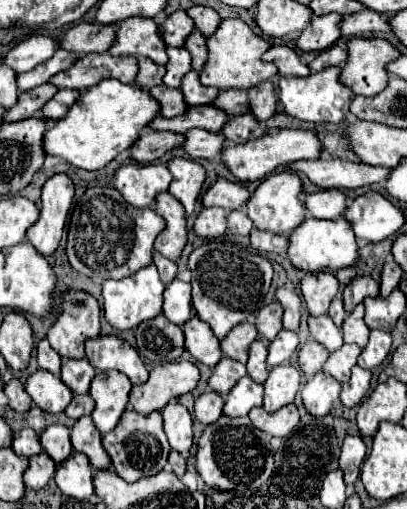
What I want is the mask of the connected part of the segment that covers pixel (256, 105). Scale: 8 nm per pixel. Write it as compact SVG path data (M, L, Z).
M265 81L249 89L249 105L259 121L267 121L277 113L277 89L275 83Z

